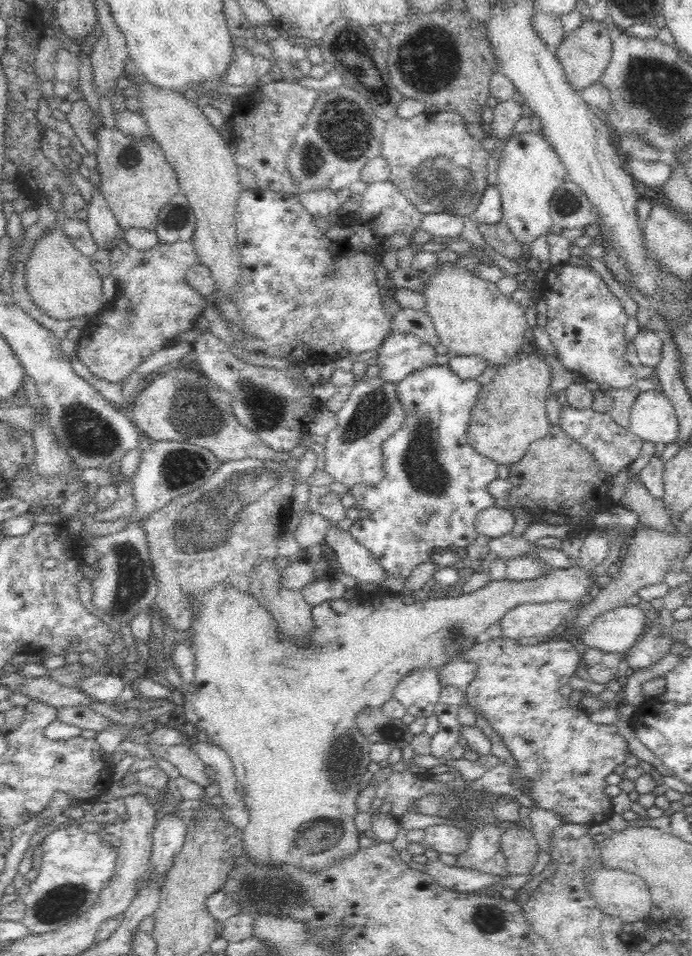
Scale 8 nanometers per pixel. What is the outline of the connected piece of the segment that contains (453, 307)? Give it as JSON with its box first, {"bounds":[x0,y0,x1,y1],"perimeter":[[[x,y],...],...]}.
{"bounds":[423,264,526,366],"perimeter":[[[444,264],[423,290],[425,311],[432,319],[440,340],[453,356],[482,356],[488,365],[502,366],[520,352],[526,342],[524,308],[500,294],[497,284],[482,280],[468,270]]]}

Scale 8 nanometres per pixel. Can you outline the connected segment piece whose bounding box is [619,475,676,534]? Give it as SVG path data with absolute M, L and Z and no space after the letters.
M638 475L631 476L626 488L626 494L622 496L619 504L625 504L629 510L633 510L639 516L639 527L651 528L652 530L663 530L667 534L676 534L676 528L669 519L667 510L661 499L654 498L641 484Z

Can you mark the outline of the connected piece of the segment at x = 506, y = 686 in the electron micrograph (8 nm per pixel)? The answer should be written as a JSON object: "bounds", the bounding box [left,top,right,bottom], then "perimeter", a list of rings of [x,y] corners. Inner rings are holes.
{"bounds":[458,637,628,826],"perimeter":[[[502,637],[497,639],[483,638],[482,640],[474,643],[472,647],[464,649],[458,657],[474,664],[477,670],[475,678],[470,681],[470,685],[465,689],[466,702],[468,703],[470,710],[472,710],[472,713],[480,713],[480,715],[486,719],[486,723],[488,723],[490,729],[492,729],[492,731],[501,738],[503,744],[508,748],[508,750],[510,750],[512,757],[518,764],[518,770],[510,773],[512,785],[514,785],[516,789],[520,789],[520,791],[522,785],[530,785],[532,792],[522,793],[529,796],[533,804],[540,808],[544,808],[544,810],[554,812],[567,823],[593,826],[607,822],[613,816],[614,812],[612,803],[610,803],[611,798],[604,793],[604,788],[608,786],[606,778],[608,778],[610,774],[614,774],[614,772],[616,772],[616,768],[625,767],[625,760],[628,756],[627,741],[619,734],[618,728],[615,724],[602,725],[591,722],[590,716],[586,715],[586,713],[578,707],[572,708],[569,705],[568,698],[565,698],[560,694],[560,689],[568,685],[570,678],[575,676],[576,670],[580,668],[580,662],[582,662],[580,649],[576,642],[572,642],[570,640],[544,640],[543,642],[535,645],[520,645],[517,641],[508,640]]]}

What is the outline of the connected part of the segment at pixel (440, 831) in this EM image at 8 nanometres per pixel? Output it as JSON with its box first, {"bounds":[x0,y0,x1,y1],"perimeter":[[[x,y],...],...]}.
{"bounds":[422,824,469,856],"perimeter":[[[436,824],[426,828],[425,833],[422,844],[426,849],[436,850],[439,854],[460,856],[468,848],[469,836],[454,826]]]}

